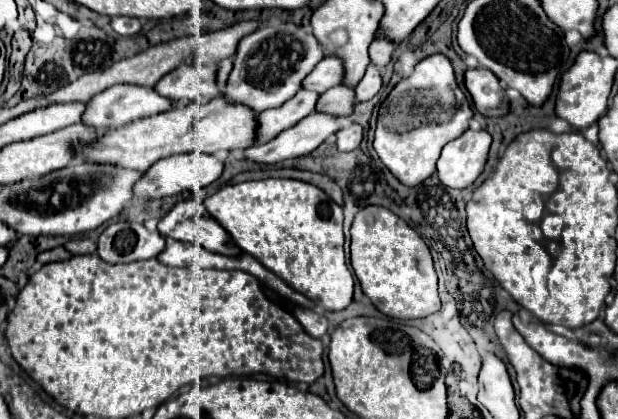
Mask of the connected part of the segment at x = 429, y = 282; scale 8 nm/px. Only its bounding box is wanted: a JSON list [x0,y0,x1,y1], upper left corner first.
[351,205,441,319]

